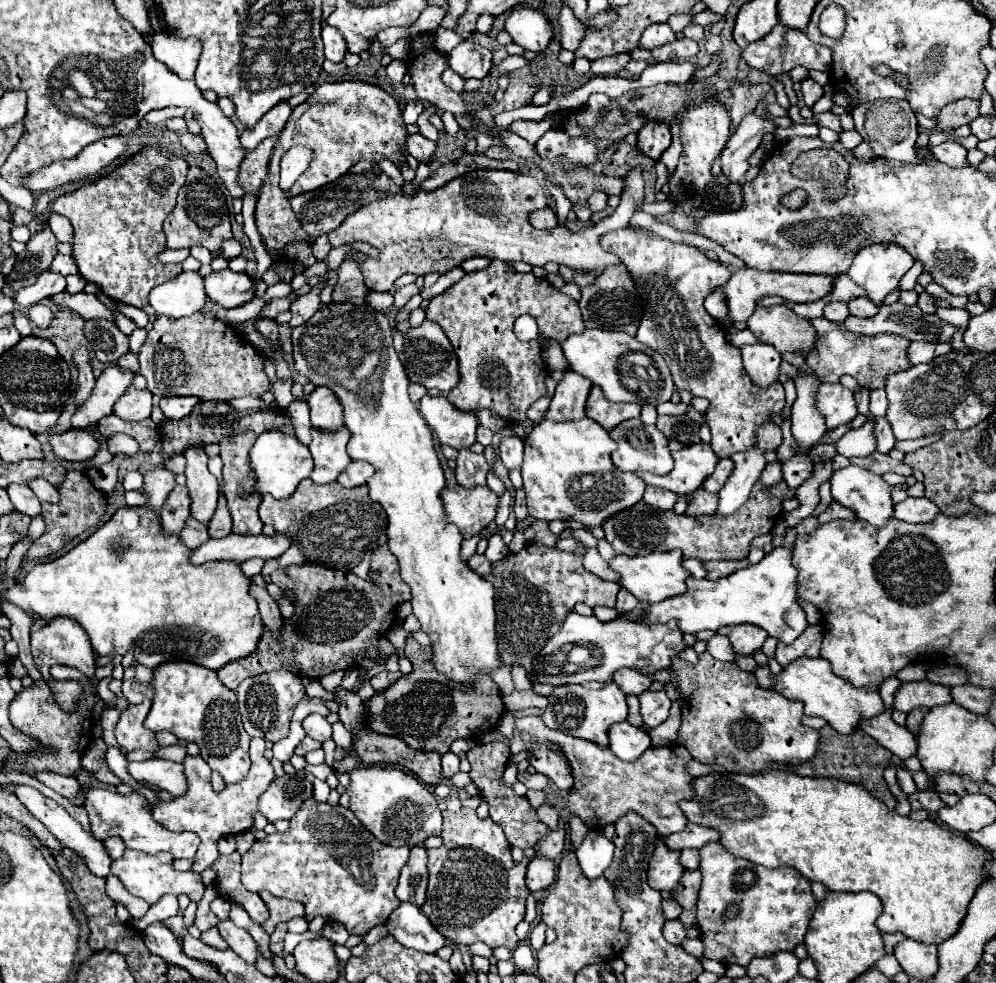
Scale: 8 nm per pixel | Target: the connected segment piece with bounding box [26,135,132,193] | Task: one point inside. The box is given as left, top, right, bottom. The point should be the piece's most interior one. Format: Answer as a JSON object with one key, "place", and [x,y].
{"place":[94,158]}

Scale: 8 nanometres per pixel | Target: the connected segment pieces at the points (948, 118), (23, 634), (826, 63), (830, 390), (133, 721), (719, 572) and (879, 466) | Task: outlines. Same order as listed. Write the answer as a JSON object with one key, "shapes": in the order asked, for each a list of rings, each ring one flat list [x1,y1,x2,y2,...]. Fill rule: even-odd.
{"shapes":[[[960,99,960,101,946,105,936,117,936,129,944,131,944,129,968,125,970,121,974,121,978,117,978,105,980,103,974,99]],[[4,605,2,611,12,621,10,633,12,633,12,639,20,647,18,659,26,667,28,675,32,677,32,681,36,681,36,683,44,681,42,675,40,675,40,671,38,671,38,667,36,667,36,663,34,663,34,659,32,659,32,653,30,653,30,627,32,627,32,619,20,607,14,607,14,605]],[[782,21,776,23,776,27,760,41,756,41,754,45,746,47,746,51,742,53,744,61,752,67,752,69,758,69,758,71,764,71,768,75,782,75,794,67,802,66,807,70,818,71,830,71,832,67,832,49,828,47,820,47,816,45,814,41,808,39,808,35,800,29,792,29,792,27,786,27]],[[822,383,816,395,816,407,824,415,828,429,846,425,856,417,854,393,840,383]],[[144,701,140,705,128,705,122,711,122,717,116,725,116,739,118,745,126,751,144,749,144,751,156,751,158,743,154,739,154,733,144,727,144,719,150,713,150,701]],[[746,559,742,561,706,561,704,563,704,569,708,571,708,579,720,579,720,577,726,577,738,569,744,569,748,565]],[[874,451,874,453,868,455,868,457,852,457,850,463,860,465,860,467,866,467,866,469,874,471,876,475,884,475,886,471,894,471,894,473,900,473,900,475,904,475,904,477,912,475,912,469,910,469,906,463,896,461,896,459,892,459,890,455,880,453,880,451]]]}

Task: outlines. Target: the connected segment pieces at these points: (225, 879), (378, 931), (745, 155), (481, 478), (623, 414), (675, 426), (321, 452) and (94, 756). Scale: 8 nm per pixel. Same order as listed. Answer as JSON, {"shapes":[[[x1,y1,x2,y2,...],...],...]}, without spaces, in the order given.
{"shapes":[[[238,851,230,855,220,855,212,863,212,869,216,871,214,887,218,895,224,897,224,901,244,907,256,923,264,923,268,919,268,909,264,901,260,899,260,895,248,891,240,881,240,853]],[[376,925,376,927,372,927,366,935,364,935,364,943,368,943,368,945,374,945,376,941,380,941,384,935,388,935,388,929,386,929,386,925]],[[756,111,748,113,742,123,738,125,736,133,730,137,726,149,720,155,722,171,732,183,744,183,744,175,750,169,750,155,760,147,764,133,774,133,776,125,768,119,758,115]],[[468,449,458,451,456,459,456,479,464,489,474,489,474,487,484,487,486,485,486,475,488,475,488,463,484,455,476,455]],[[592,387,588,401,586,401,586,417,594,419,596,423,600,423,604,429,612,429,618,423,632,419,632,417,640,417,640,405,632,405,632,403,612,403,604,397,600,387]],[[680,415,680,417,658,417,656,427,668,437,668,447,672,453,678,449,684,449,688,445,700,443,700,435,698,435,700,427,684,415]],[[346,427,332,433,312,429,310,453,314,459,314,471,310,479,316,485,334,483,338,475,348,467,350,463,350,457,346,453,348,439,350,439,350,431]],[[95,739,88,749,83,753,81,765,101,782,118,786,122,781,110,771,104,761,104,754,107,751,107,745,103,739]]]}

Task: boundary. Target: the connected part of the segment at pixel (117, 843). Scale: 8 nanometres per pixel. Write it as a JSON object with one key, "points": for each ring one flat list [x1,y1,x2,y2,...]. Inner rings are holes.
{"points":[[112,837,112,839,108,839,108,841,104,841,104,847,108,849,108,855,112,857,112,859,118,859,122,853,124,853,124,841,120,841,118,837]]}

